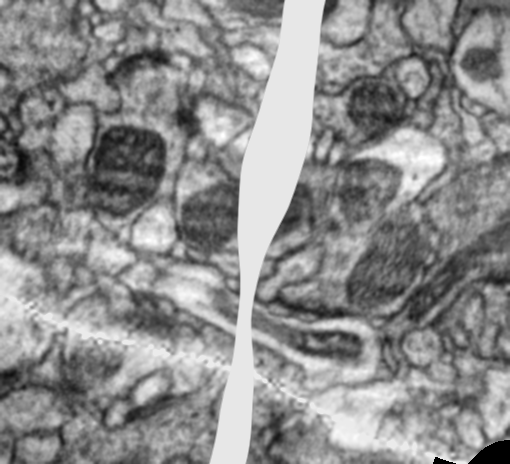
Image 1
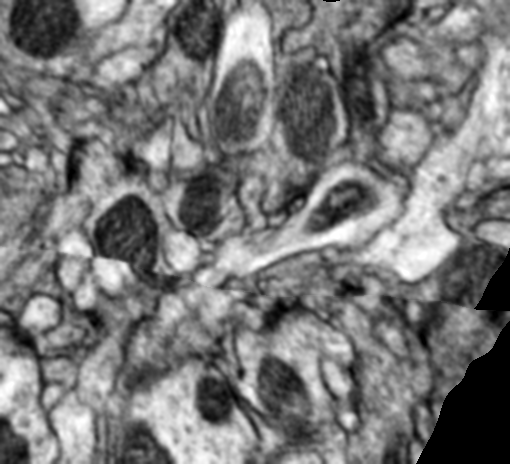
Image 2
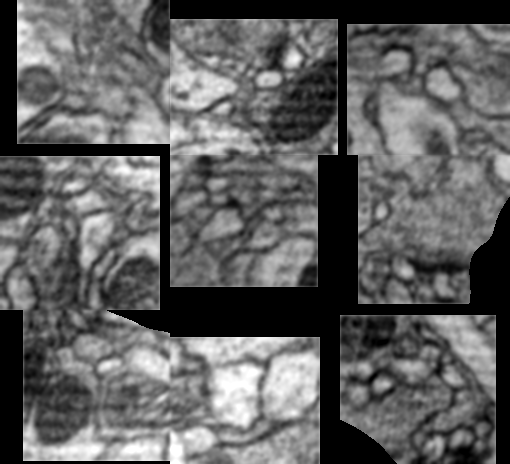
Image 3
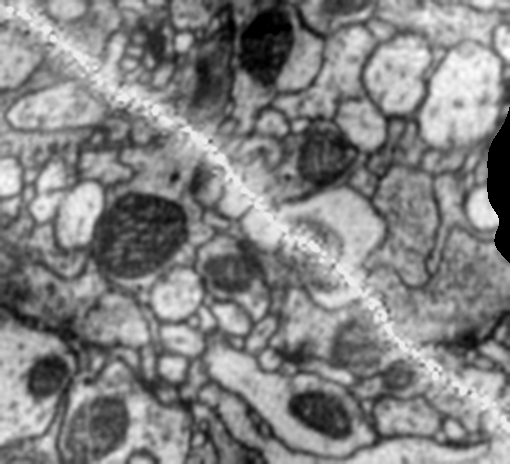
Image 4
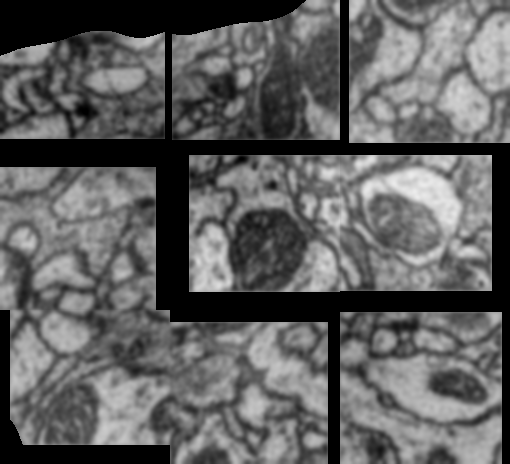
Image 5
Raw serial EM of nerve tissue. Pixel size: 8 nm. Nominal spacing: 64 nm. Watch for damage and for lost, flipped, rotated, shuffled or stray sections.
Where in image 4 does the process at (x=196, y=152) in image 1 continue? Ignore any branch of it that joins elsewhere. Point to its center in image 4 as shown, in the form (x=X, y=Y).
(x=220, y=222)

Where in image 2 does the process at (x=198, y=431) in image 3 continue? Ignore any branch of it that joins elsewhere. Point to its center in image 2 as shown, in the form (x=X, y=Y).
(x=230, y=2)

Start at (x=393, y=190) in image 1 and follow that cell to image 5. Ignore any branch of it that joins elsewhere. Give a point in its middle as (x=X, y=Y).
(x=410, y=213)

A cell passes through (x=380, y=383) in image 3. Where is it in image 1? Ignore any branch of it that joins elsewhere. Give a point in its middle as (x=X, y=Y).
(x=155, y=387)

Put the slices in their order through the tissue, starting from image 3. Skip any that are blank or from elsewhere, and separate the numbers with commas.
3, 5, 4, 2, 1

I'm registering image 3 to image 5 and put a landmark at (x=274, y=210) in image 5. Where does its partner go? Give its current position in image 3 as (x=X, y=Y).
(x=40, y=161)

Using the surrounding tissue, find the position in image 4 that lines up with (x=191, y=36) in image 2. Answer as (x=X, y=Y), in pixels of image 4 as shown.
(x=313, y=152)

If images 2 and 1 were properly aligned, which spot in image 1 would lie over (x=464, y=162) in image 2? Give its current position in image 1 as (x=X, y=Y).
(x=449, y=397)

